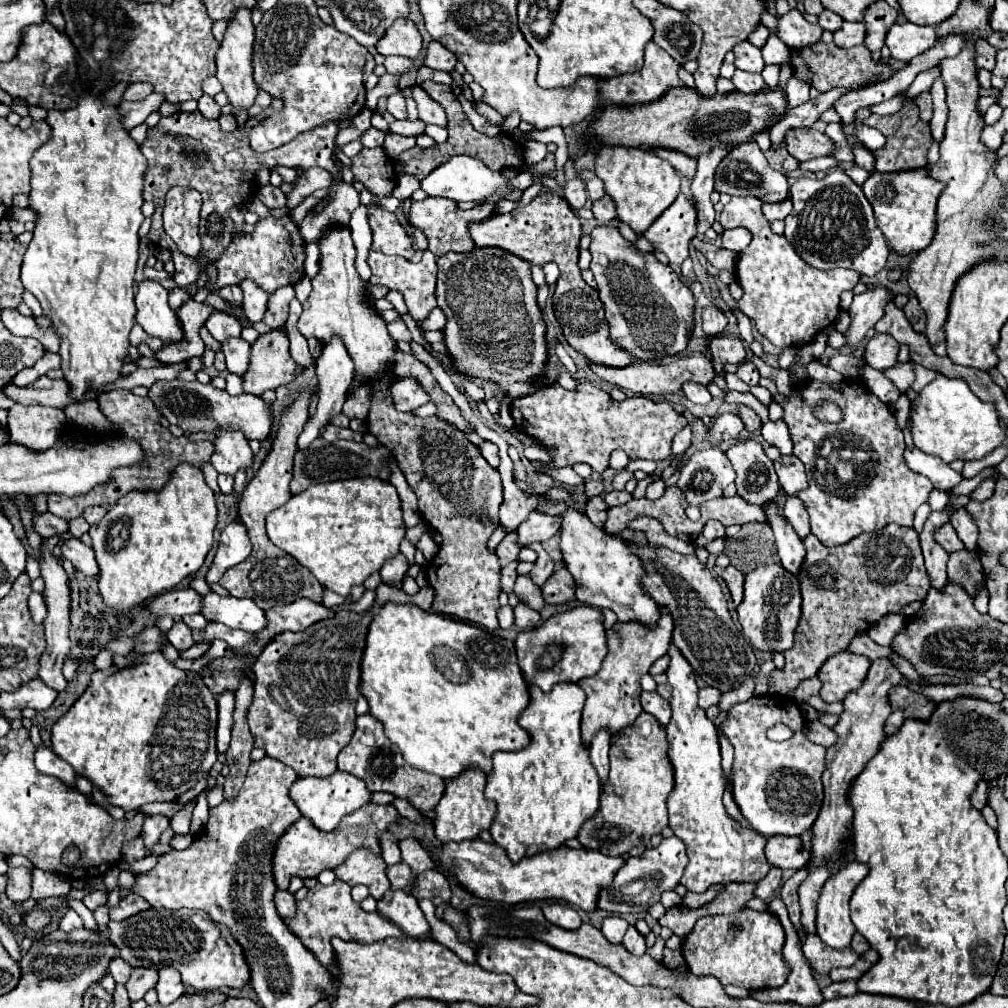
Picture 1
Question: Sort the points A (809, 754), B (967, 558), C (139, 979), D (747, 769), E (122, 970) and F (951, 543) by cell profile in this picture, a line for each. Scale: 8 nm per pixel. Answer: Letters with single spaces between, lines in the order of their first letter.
A D
B
C
E
F

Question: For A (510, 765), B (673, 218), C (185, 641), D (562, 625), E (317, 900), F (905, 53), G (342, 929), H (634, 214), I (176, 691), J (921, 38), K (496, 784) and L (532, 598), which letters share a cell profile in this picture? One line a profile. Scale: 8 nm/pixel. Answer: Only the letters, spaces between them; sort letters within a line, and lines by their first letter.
A K
B
C
D
E G
F J
H
I
L

